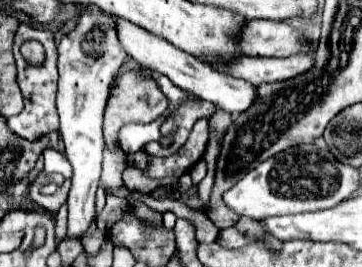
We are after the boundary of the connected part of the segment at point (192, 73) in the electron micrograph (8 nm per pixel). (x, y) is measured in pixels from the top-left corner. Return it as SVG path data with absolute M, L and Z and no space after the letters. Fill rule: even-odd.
M117 18L117 32L119 32L119 42L127 50L127 54L133 56L141 66L151 68L157 74L165 74L177 88L181 88L185 92L191 92L193 96L197 96L201 100L217 104L221 110L229 112L231 116L247 112L247 108L251 108L251 104L255 102L257 86L253 86L251 82L233 78L233 76L223 74L223 72L217 72L211 66L201 64L193 56L175 48L173 44L167 44L167 40L163 40L163 38L159 38L159 36L147 32L147 30L143 32L143 28L139 28L139 26L123 20L123 18Z

